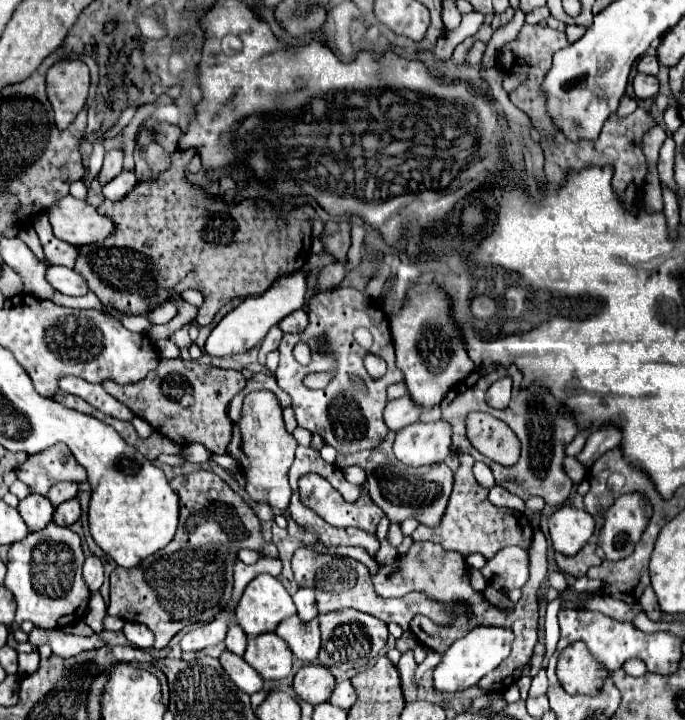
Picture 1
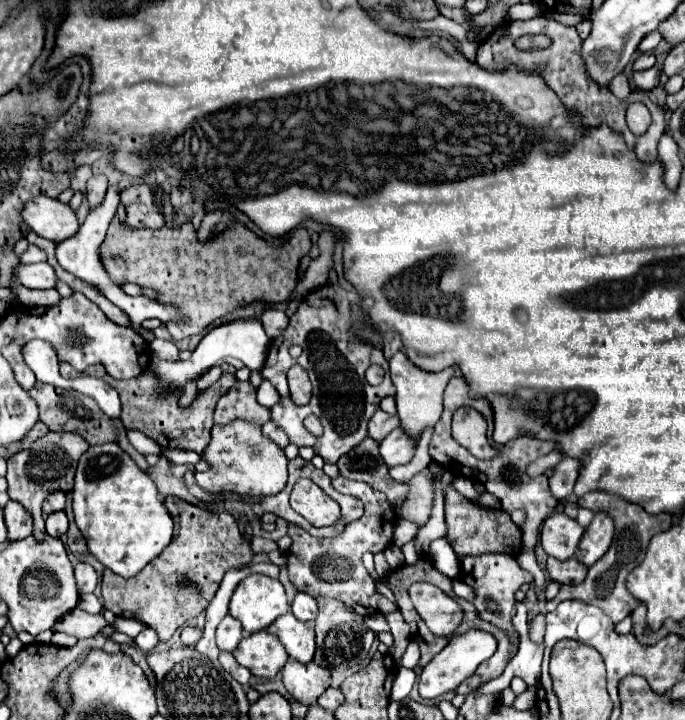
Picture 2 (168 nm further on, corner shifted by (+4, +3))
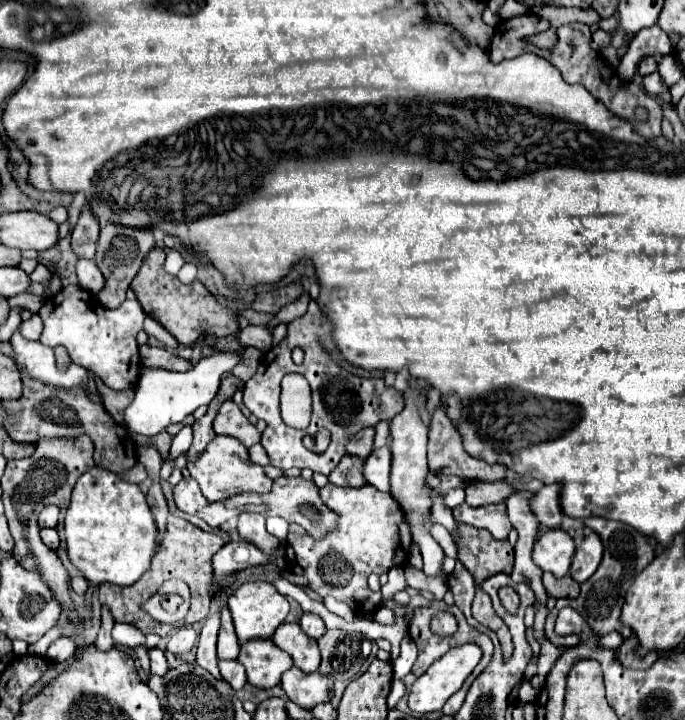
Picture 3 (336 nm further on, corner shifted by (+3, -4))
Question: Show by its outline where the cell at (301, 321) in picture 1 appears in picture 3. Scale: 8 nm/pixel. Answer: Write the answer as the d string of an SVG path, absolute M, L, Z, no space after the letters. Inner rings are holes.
M249 325L241 329L239 341L245 347L257 347L259 351L269 351L273 345L273 331L267 325Z

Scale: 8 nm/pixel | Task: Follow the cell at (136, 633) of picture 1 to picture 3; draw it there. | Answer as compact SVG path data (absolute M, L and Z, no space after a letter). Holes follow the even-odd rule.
M157 647L149 649L149 659L151 659L151 673L165 675L165 671L169 671L167 659L165 659L165 655L163 655L161 649L157 649Z

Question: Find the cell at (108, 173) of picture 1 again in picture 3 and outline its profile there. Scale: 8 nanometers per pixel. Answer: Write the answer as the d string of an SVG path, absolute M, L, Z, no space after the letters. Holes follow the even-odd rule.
M85 203L85 207L81 209L79 221L77 221L71 237L73 237L71 245L73 245L73 251L77 253L77 257L87 257L87 259L95 257L95 247L97 247L97 239L99 239L99 221L93 215L89 203Z

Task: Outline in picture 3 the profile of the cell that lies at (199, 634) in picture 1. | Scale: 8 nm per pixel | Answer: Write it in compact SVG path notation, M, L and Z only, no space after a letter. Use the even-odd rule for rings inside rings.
M179 627L179 629L169 637L167 651L175 653L175 655L189 653L189 651L195 647L195 641L197 641L197 633L195 633L193 627Z

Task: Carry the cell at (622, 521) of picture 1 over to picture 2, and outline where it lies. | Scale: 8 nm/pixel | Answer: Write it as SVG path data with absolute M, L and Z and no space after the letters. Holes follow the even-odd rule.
M596 512L594 520L586 528L586 532L578 544L580 552L576 552L576 558L584 566L592 566L598 558L602 558L606 554L606 550L612 542L612 534L614 534L612 520L604 512Z

